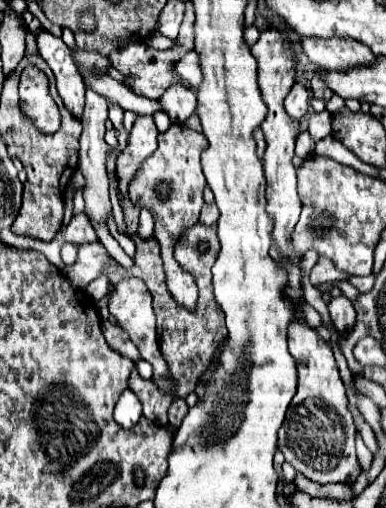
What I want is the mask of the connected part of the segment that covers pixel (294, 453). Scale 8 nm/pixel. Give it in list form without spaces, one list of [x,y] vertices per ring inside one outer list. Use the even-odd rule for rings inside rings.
[[[292,323],[288,329],[288,345],[290,353],[296,359],[296,369],[298,369],[298,391],[290,403],[290,409],[286,413],[286,419],[278,431],[278,449],[284,453],[286,461],[304,477],[316,483],[338,483],[340,477],[350,471],[358,469],[358,459],[356,459],[356,427],[352,413],[348,409],[348,397],[346,397],[346,387],[342,383],[342,377],[338,373],[338,365],[332,353],[330,343],[318,337],[318,333],[312,327],[306,327],[304,323]]]

